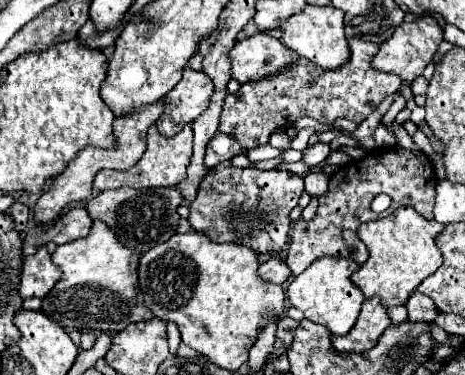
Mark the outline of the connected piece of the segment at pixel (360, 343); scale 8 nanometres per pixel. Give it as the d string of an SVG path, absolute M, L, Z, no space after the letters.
M366 299L362 311L358 315L356 325L346 335L332 335L332 347L340 353L364 353L372 349L384 329L390 327L390 317L386 309L380 305L380 299Z

